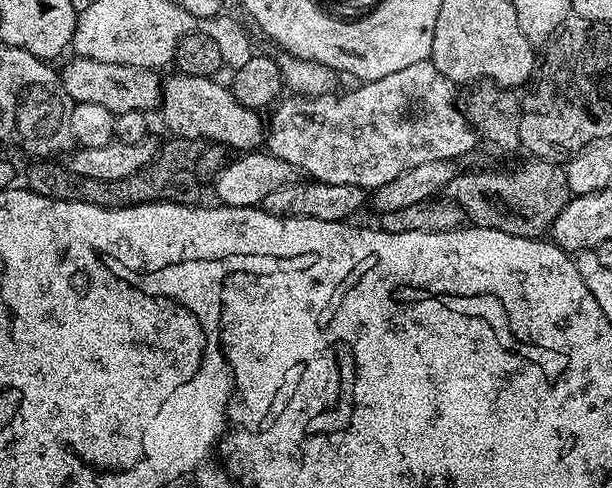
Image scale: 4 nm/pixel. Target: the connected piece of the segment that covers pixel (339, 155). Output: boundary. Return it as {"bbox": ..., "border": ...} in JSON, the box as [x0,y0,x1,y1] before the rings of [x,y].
{"bbox":[265,59,479,189],"border":[[[429,59],[408,65],[408,69],[400,69],[400,73],[388,73],[388,77],[372,79],[355,87],[358,87],[355,91],[346,91],[342,96],[331,93],[283,98],[273,108],[274,116],[268,119],[265,150],[319,183],[347,183],[373,189],[388,185],[388,181],[400,177],[400,173],[408,173],[408,169],[416,169],[416,165],[424,165],[424,161],[458,161],[461,155],[479,146],[478,134],[470,126],[467,112],[458,108],[459,88]]]}

